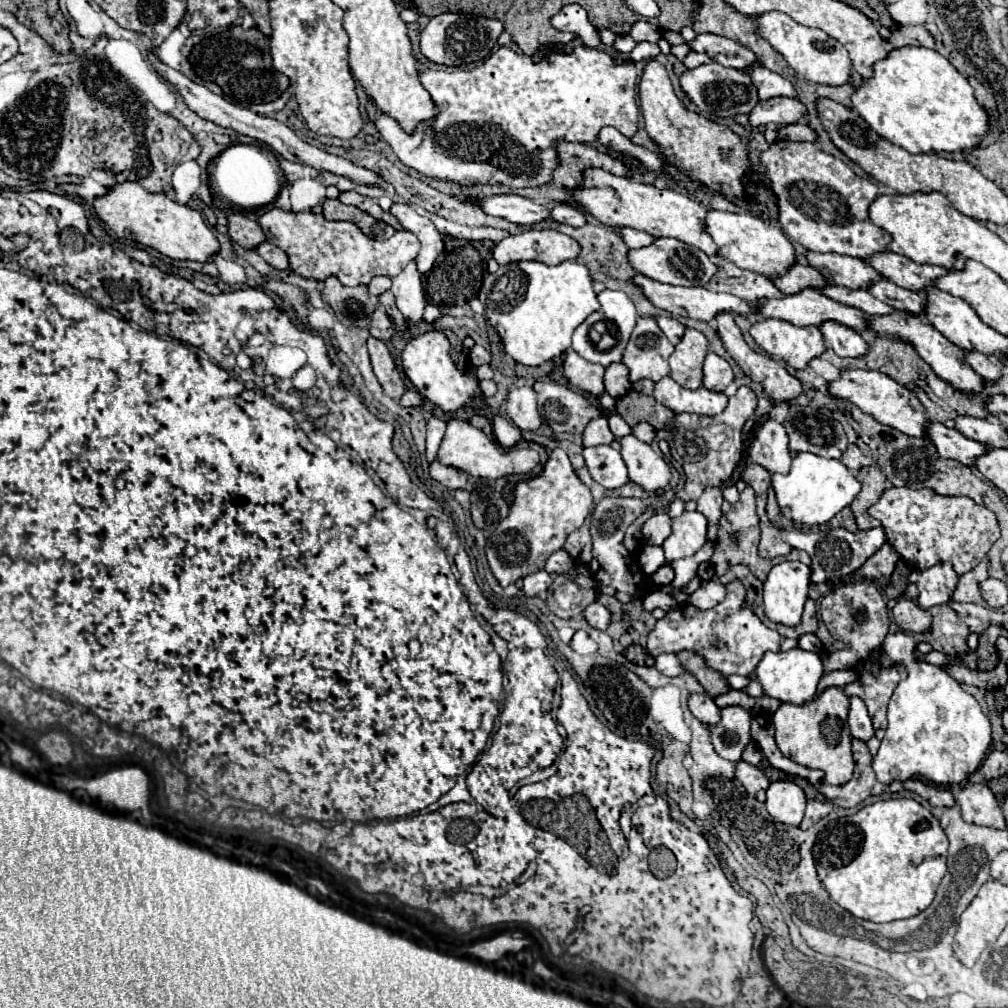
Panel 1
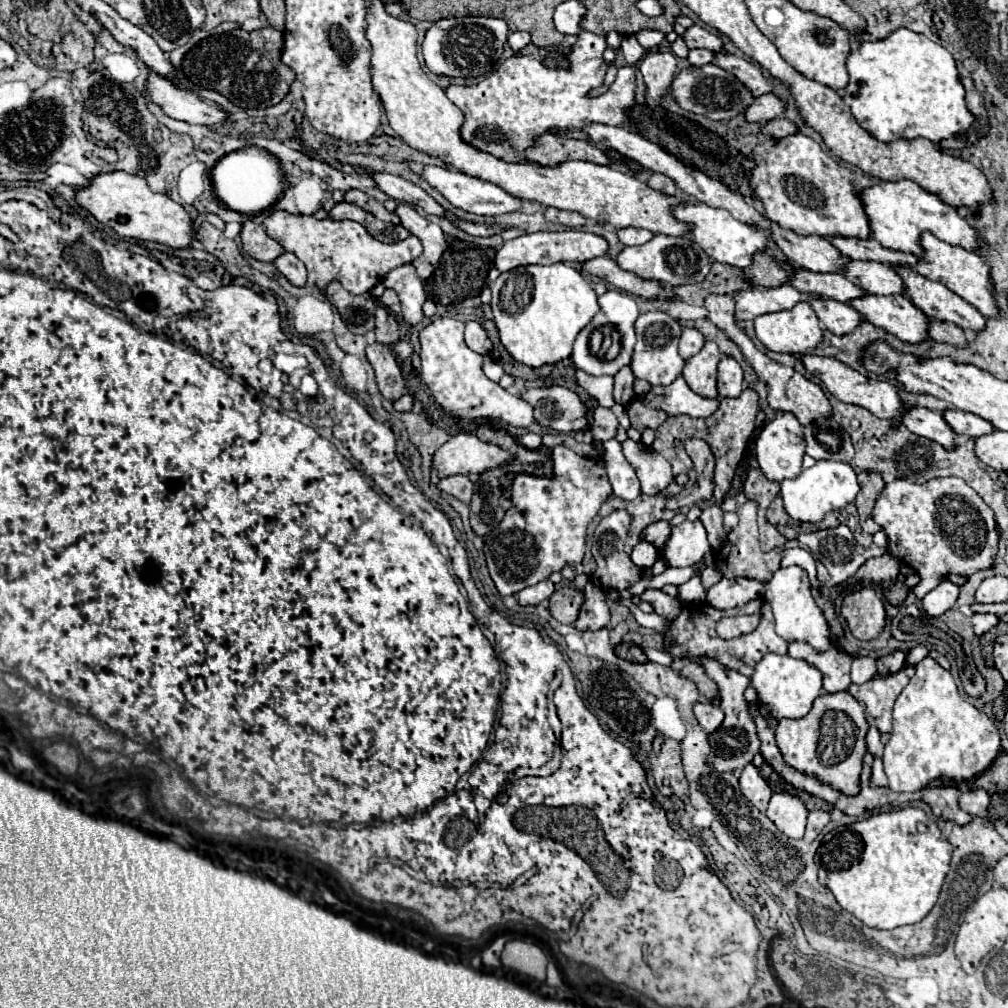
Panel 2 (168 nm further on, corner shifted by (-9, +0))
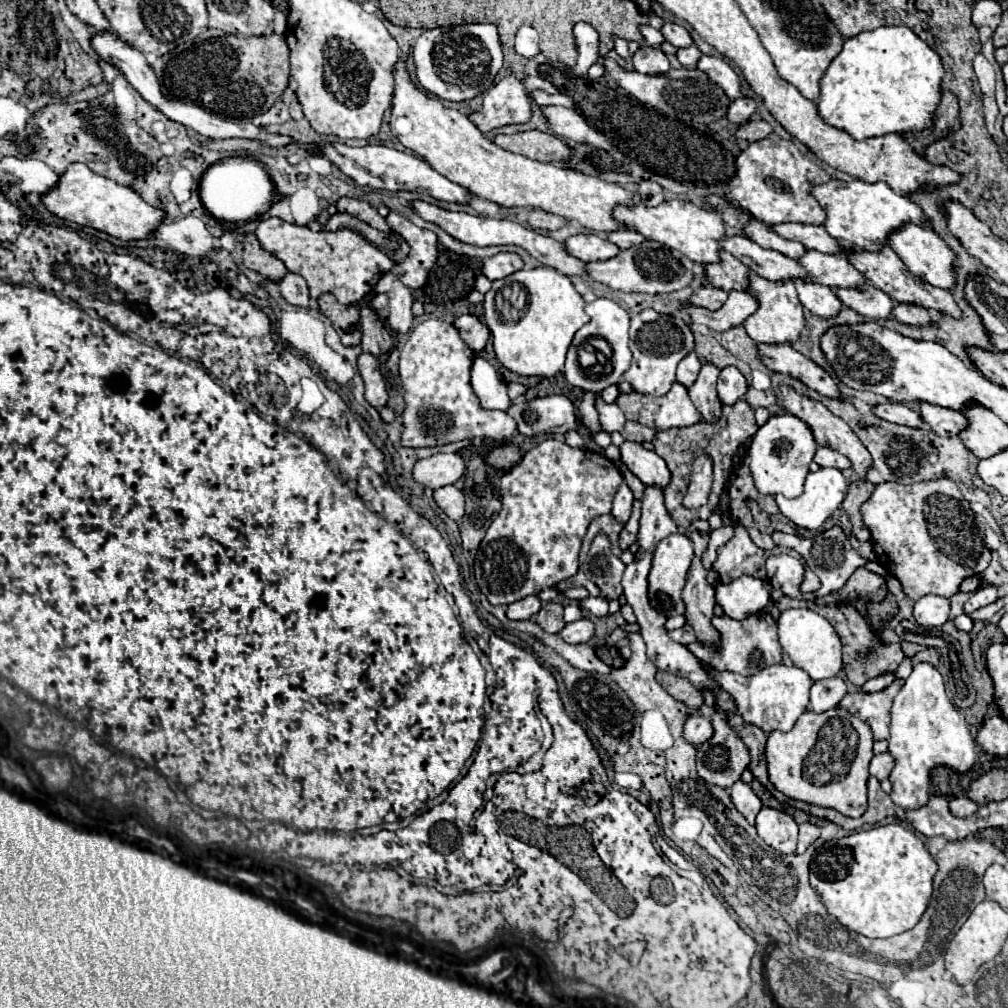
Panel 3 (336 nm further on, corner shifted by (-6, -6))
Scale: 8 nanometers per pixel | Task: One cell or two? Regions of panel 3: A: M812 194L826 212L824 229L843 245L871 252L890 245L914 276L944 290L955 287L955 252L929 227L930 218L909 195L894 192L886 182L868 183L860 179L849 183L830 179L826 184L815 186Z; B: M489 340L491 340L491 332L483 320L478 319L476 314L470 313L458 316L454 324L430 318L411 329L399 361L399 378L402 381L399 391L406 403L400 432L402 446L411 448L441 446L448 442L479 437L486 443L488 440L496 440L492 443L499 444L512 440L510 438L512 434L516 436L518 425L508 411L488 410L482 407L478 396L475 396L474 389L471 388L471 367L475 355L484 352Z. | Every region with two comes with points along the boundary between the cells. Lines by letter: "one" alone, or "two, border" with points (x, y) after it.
A: two, border (928, 227), (916, 223), (906, 223), (887, 238), (889, 244)
B: two, border (454, 324), (453, 326), (459, 337), (474, 355)

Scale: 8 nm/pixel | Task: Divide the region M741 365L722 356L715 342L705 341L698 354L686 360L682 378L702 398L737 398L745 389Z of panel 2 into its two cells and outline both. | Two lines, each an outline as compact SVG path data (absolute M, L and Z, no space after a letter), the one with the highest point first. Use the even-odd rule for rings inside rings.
M705 341L698 354L686 360L682 378L702 398L719 399L718 364L722 360L715 342Z
M722 356L722 360L718 364L717 388L719 399L737 398L741 395L746 386L743 373L741 365L736 360L730 356Z

